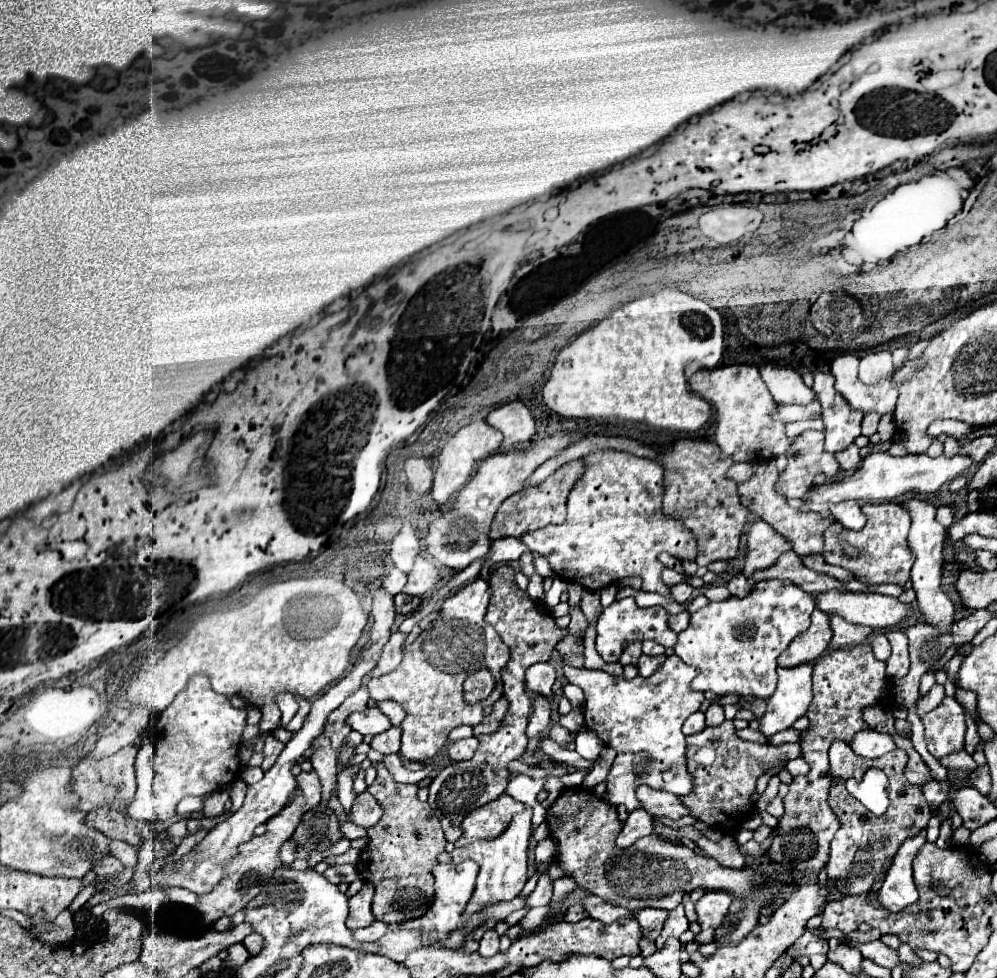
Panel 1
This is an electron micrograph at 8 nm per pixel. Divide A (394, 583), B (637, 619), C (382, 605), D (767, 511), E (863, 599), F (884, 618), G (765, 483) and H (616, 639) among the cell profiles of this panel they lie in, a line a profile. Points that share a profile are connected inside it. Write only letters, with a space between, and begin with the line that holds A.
A
B H
C
D G
E F

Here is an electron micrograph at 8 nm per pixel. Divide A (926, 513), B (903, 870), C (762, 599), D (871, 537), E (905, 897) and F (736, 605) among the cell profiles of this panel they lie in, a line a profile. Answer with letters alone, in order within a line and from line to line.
A
B E
C F
D

